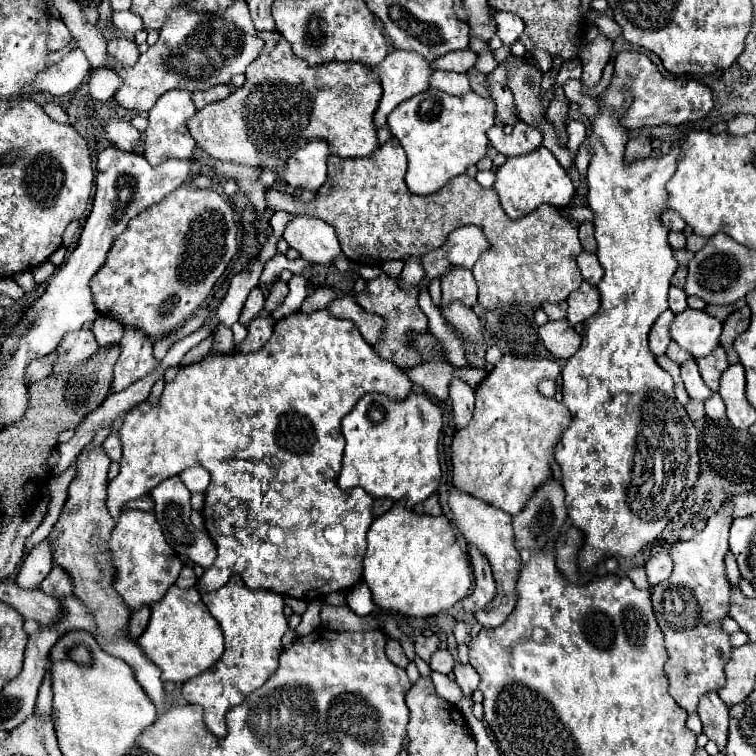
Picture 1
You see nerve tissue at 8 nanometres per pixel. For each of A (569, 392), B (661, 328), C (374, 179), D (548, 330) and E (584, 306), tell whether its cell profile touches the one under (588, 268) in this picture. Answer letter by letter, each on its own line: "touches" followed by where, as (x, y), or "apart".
A: touches (601, 266)
B: apart
C: touches (577, 265)
D: apart
E: touches (589, 282)

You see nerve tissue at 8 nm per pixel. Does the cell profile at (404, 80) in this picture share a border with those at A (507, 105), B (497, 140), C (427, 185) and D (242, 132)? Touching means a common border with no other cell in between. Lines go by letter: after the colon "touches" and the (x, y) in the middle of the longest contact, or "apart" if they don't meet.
A: apart
B: apart
C: touches (402, 102)
D: touches (379, 99)

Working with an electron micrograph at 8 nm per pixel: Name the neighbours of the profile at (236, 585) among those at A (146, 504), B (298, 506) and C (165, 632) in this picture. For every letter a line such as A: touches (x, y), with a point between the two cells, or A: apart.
A: apart
B: touches (245, 586)
C: touches (222, 635)

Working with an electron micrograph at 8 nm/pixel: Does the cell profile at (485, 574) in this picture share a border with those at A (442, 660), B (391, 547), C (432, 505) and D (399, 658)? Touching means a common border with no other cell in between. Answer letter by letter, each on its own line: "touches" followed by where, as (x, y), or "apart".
A: apart
B: touches (473, 576)
C: apart
D: apart

